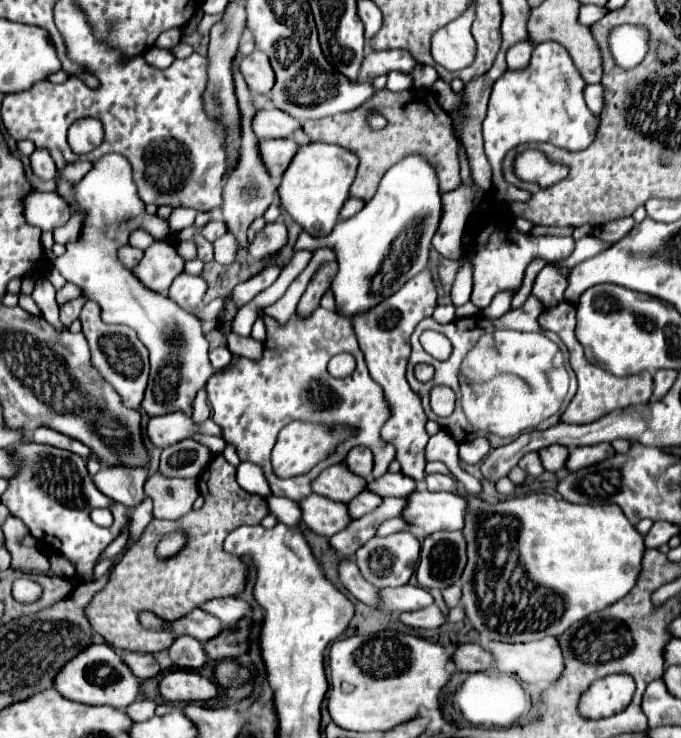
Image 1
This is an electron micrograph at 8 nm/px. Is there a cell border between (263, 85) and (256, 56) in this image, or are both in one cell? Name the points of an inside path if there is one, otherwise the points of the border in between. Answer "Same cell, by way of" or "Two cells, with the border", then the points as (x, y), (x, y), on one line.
Same cell, by way of (266, 71)

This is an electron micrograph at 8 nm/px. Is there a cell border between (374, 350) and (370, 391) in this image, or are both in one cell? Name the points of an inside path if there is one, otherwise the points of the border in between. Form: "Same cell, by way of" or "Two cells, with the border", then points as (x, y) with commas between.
Two cells, with the border (352, 320), (353, 329), (357, 336), (359, 347), (363, 352), (371, 379), (381, 386), (385, 401), (390, 406), (389, 420), (385, 421), (381, 430)

